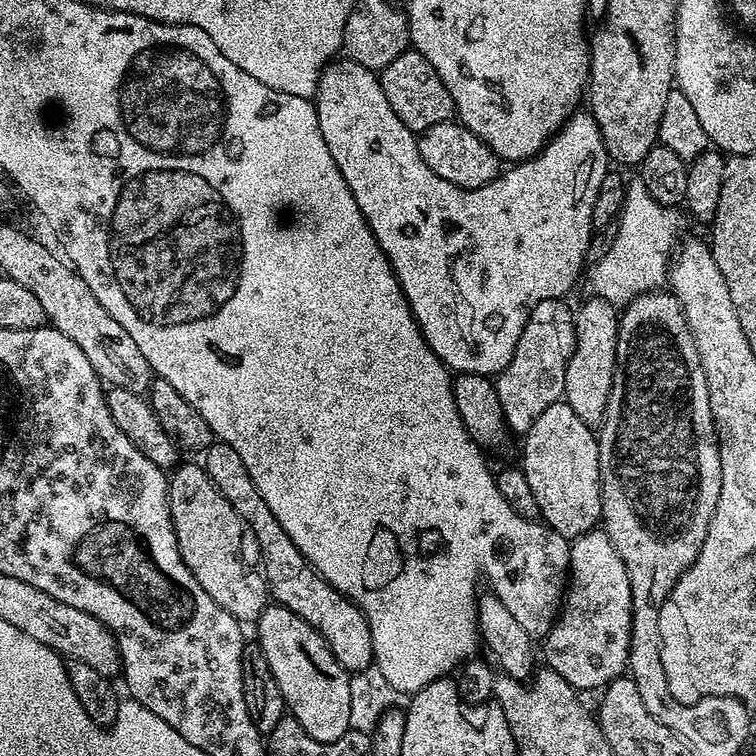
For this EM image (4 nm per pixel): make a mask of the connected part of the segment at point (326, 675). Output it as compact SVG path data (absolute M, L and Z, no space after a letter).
M273 603L264 609L260 619L254 625L255 639L258 641L262 654L266 654L266 662L270 662L270 670L274 674L274 682L278 682L278 690L284 699L285 709L306 730L310 738L323 744L338 742L342 734L351 729L350 724L350 674L334 658L330 646L301 616L294 614L294 610L286 610L282 605Z

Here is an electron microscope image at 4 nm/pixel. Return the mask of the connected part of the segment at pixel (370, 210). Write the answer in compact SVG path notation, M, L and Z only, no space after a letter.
M347 58L333 59L325 64L324 73L320 75L314 103L318 114L318 126L322 130L322 138L326 138L330 158L334 158L342 178L346 178L346 186L350 186L350 194L354 194L358 202L358 210L362 210L374 238L378 238L382 250L388 255L392 272L398 278L410 310L416 321L420 323L426 342L434 350L434 354L438 354L438 358L443 360L453 373L465 372L489 378L499 376L502 369L510 362L510 358L514 358L514 346L518 346L518 338L522 338L522 326L526 326L526 318L530 310L538 306L540 300L559 300L567 297L569 295L567 292L575 286L576 279L579 276L581 279L585 271L588 247L594 231L592 226L594 198L598 198L598 186L602 186L602 178L606 178L606 174L610 171L608 151L602 142L598 122L592 117L591 111L573 112L538 155L505 167L500 175L495 176L486 186L463 188L454 186L454 182L446 182L446 178L438 178L438 174L434 174L434 170L430 170L430 166L422 162L417 133L411 132L402 122L402 118L398 118L398 114L390 110L390 102L386 102L386 94L382 94L379 75L373 69Z

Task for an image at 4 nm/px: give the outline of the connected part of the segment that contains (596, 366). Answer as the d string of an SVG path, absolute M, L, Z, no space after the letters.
M589 295L588 301L579 309L575 309L574 315L576 318L576 349L570 358L570 362L566 366L566 386L564 387L563 403L570 406L570 410L574 410L574 414L578 414L578 418L582 418L582 422L586 422L586 426L590 429L599 429L604 422L604 415L606 414L606 402L610 402L610 390L614 386L614 370L616 369L616 335L618 334L618 308L617 305L606 302L606 298L601 296Z

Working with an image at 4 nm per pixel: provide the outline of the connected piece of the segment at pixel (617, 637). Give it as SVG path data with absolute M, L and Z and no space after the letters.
M603 527L591 528L586 534L575 537L568 550L568 575L570 583L567 585L560 615L557 616L551 632L542 640L542 660L547 667L552 668L570 686L577 690L584 688L603 689L611 680L625 675L628 667L628 651L632 637L632 587L630 578L626 574L626 566L614 546L610 542L608 533Z

